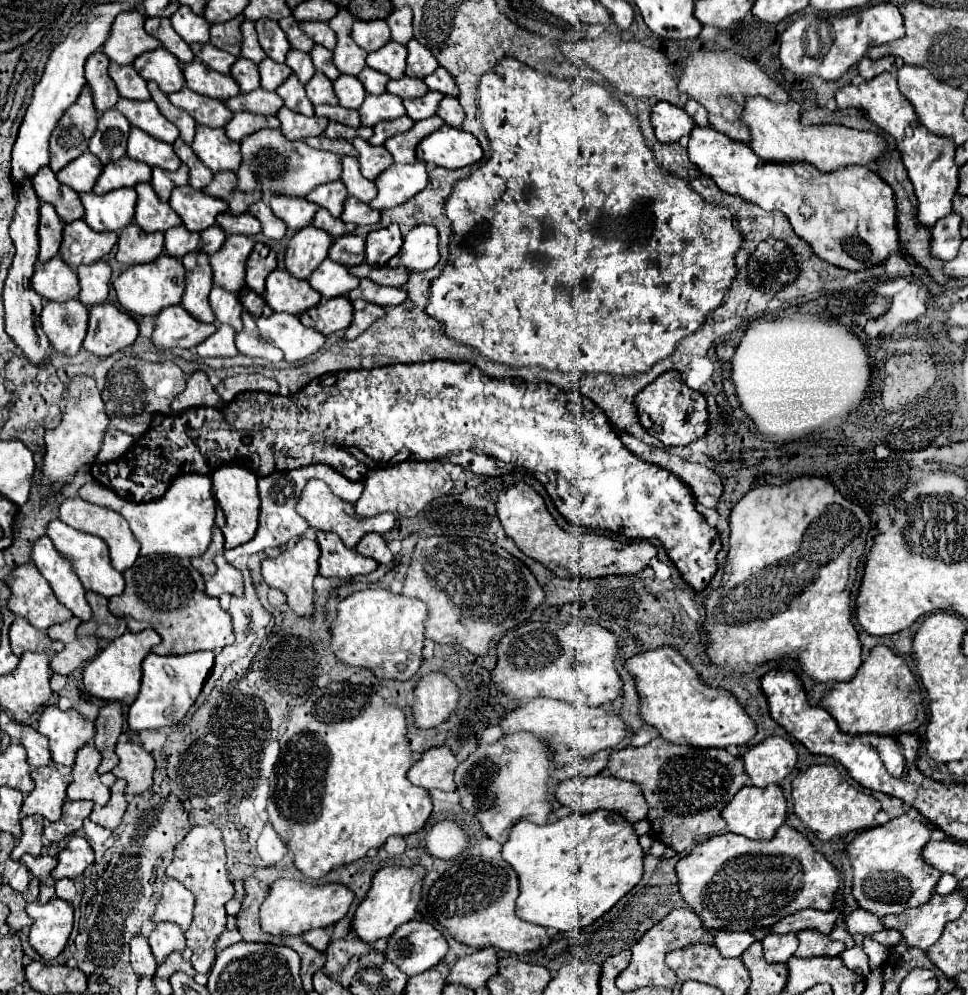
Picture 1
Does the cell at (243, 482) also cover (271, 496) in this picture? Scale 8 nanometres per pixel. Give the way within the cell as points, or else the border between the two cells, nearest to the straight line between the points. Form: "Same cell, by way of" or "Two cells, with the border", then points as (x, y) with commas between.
Two cells, with the border (225, 550), (235, 549), (247, 543), (250, 539), (254, 538), (258, 530), (261, 503), (258, 491), (259, 476)

